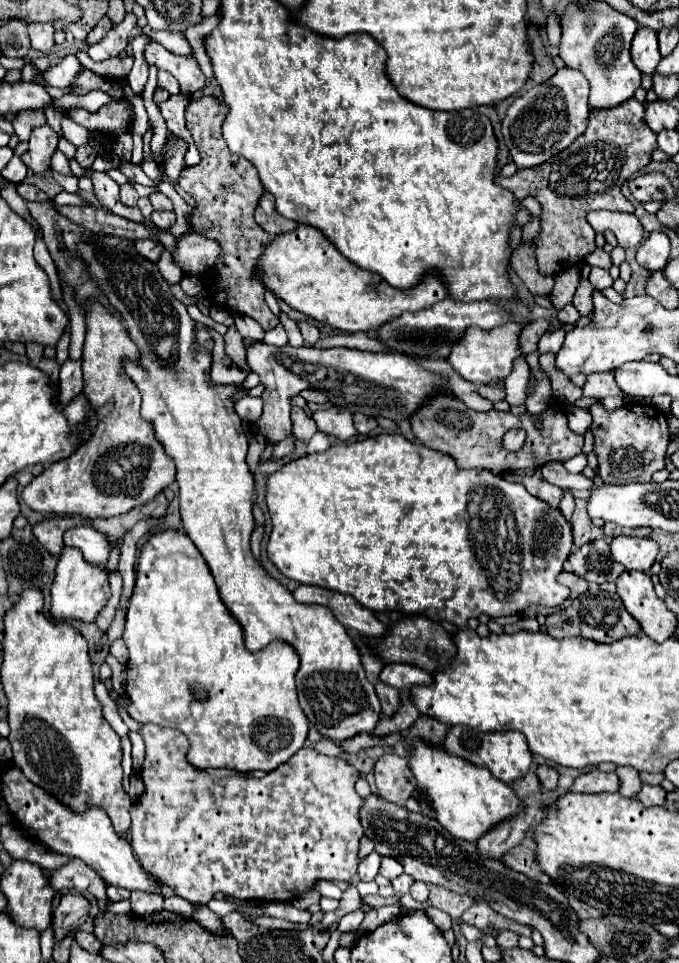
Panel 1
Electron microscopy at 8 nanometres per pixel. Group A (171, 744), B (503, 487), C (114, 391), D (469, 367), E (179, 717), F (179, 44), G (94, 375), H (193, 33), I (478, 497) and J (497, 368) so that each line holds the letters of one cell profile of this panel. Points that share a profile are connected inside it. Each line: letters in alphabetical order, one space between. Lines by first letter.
A
B I
C G
D J
E
F
H

